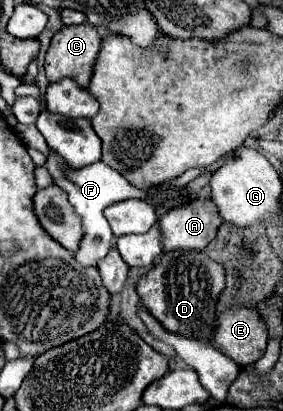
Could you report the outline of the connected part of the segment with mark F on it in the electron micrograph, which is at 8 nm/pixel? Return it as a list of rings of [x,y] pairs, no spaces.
[[[49,150],[49,156],[47,156],[47,172],[51,174],[53,182],[67,192],[69,196],[69,202],[73,204],[75,212],[83,218],[83,230],[85,230],[85,236],[81,240],[81,246],[79,250],[75,252],[75,258],[83,264],[83,266],[97,266],[97,262],[101,258],[105,258],[105,254],[109,252],[111,248],[111,242],[113,242],[113,232],[111,228],[107,226],[107,220],[103,216],[103,208],[119,202],[119,200],[127,200],[127,198],[143,198],[143,192],[135,186],[131,186],[119,172],[115,172],[113,168],[109,168],[107,164],[103,162],[95,162],[95,164],[89,164],[87,168],[83,170],[75,170],[75,168],[69,168],[69,164],[61,158],[61,156],[55,156],[55,152]]]

